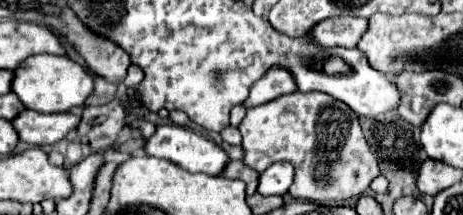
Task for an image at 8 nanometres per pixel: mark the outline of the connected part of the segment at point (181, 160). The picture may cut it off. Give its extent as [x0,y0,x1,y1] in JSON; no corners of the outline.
[145,124,229,176]

